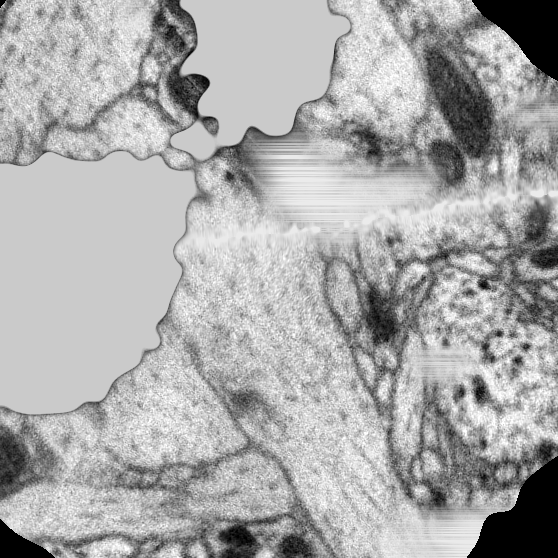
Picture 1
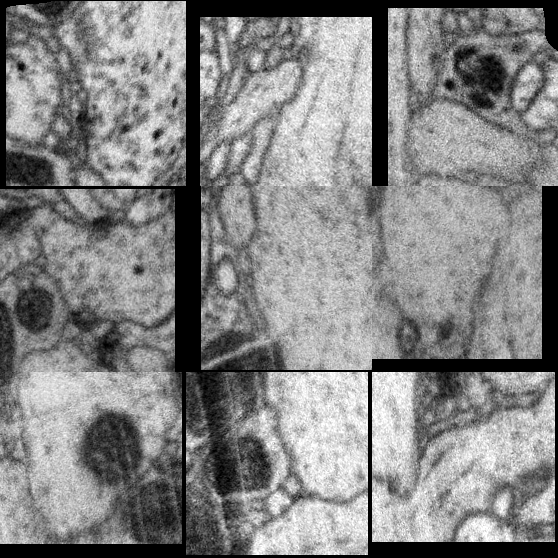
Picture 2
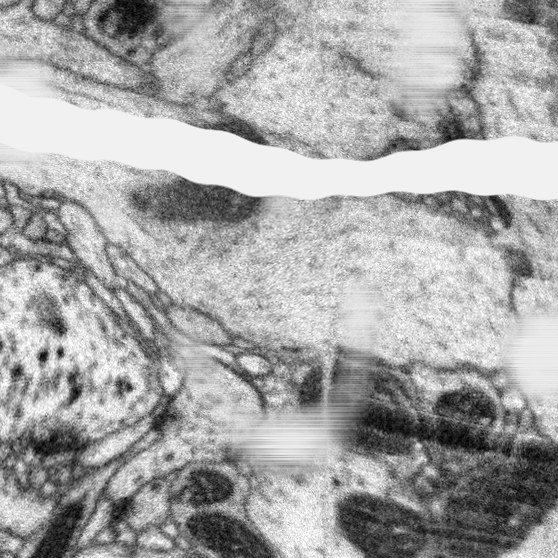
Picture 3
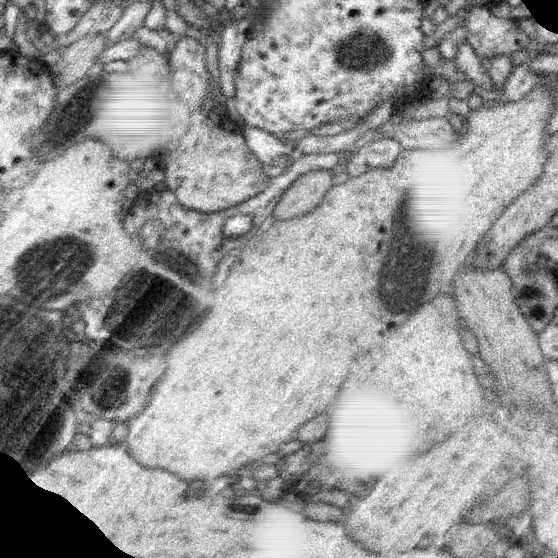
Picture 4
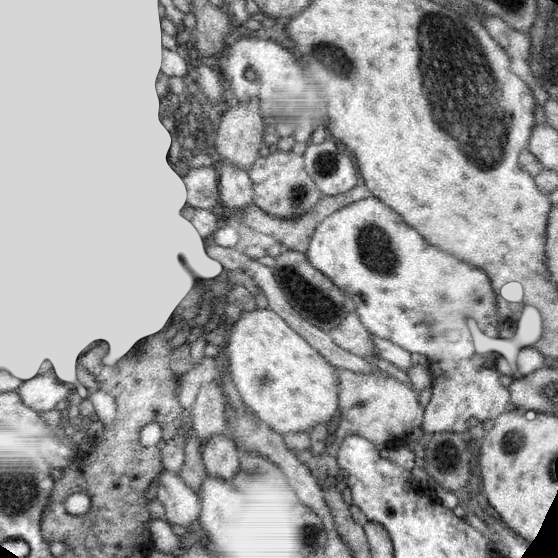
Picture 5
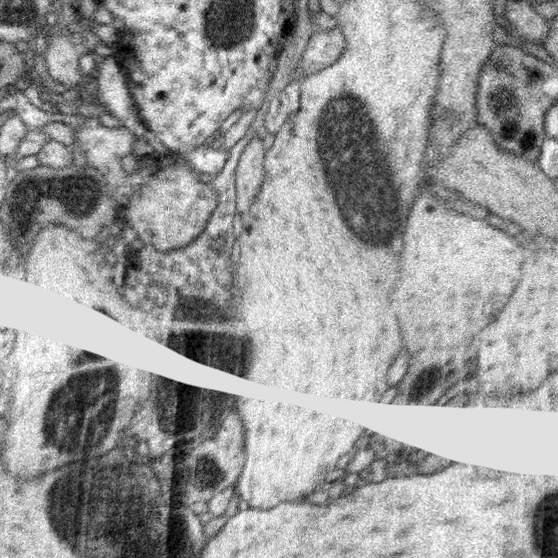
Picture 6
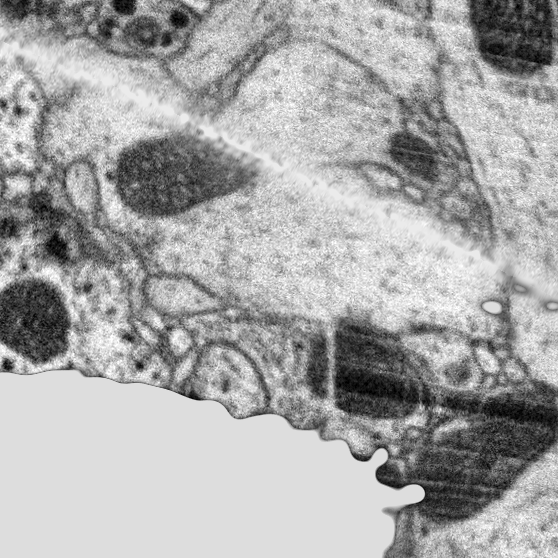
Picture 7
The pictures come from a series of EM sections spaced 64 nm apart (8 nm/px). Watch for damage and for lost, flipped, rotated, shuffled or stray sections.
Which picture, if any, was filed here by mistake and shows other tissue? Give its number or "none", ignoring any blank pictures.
5

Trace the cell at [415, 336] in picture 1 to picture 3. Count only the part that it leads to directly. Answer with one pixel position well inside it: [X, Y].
[86, 242]

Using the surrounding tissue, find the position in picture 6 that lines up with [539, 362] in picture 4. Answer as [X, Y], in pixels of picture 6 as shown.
[554, 188]

